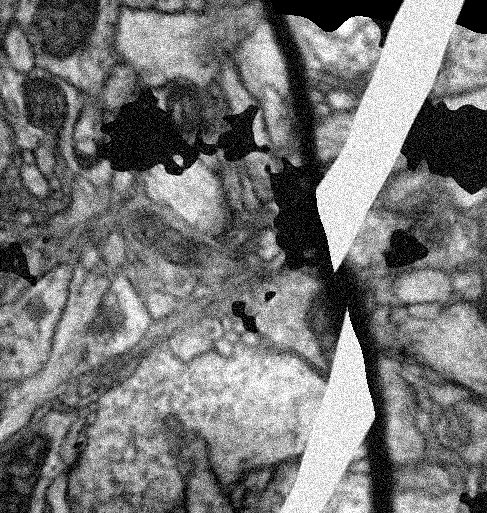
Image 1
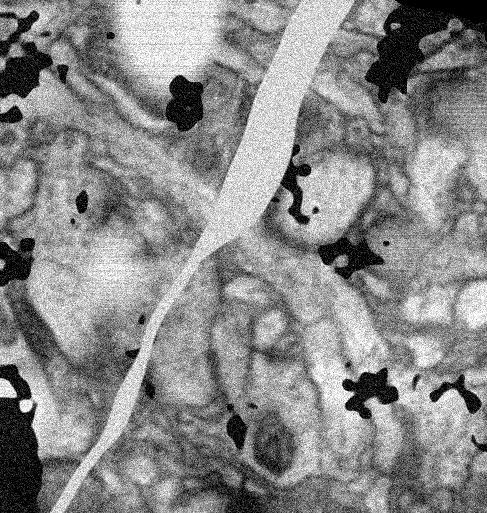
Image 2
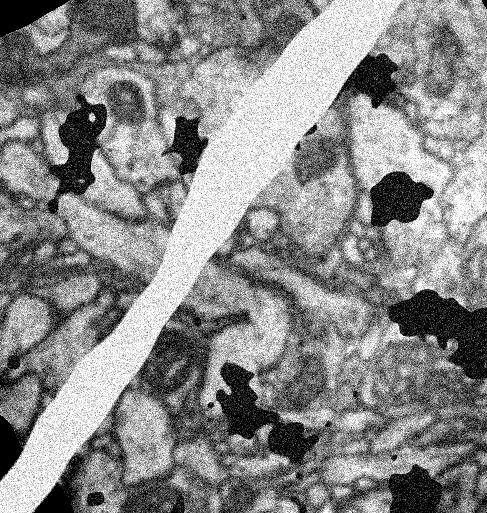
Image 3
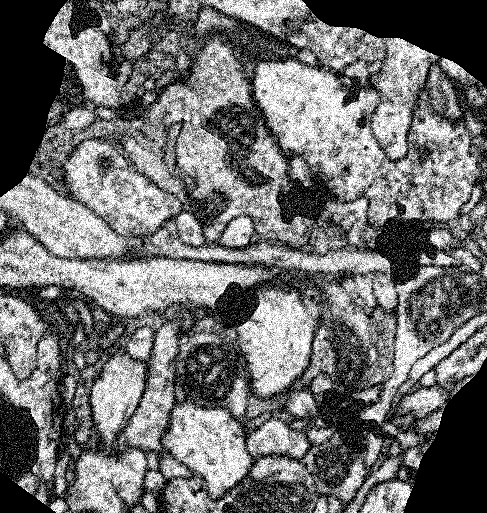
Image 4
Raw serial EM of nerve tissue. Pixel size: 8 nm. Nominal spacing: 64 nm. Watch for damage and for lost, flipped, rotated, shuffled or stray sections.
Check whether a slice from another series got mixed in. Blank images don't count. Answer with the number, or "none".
none

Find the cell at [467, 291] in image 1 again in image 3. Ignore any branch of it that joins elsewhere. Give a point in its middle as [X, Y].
[125, 52]

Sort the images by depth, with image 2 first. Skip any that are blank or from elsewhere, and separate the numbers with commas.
2, 3, 4, 1

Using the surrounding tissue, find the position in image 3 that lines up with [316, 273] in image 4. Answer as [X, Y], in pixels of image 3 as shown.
[319, 293]

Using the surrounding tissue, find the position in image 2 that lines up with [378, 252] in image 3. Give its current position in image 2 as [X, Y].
[126, 201]

